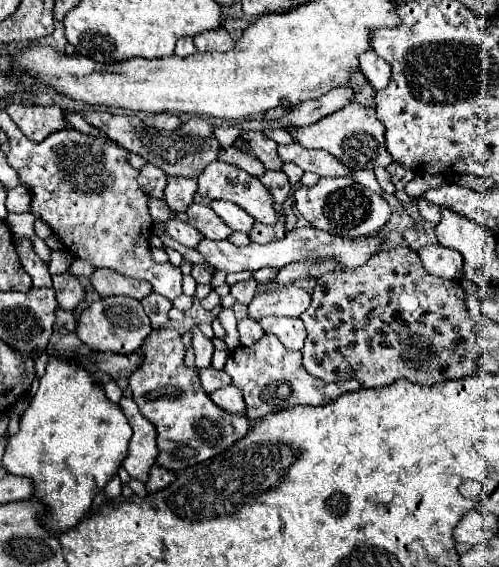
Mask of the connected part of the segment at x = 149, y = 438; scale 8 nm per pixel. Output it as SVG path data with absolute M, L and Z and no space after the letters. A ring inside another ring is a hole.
M121 398L119 408L129 420L129 426L133 428L133 436L129 440L129 456L123 462L123 468L129 472L131 478L139 482L147 482L149 470L155 464L159 450L157 450L157 430L155 426L139 414L139 408L135 406L135 400Z

